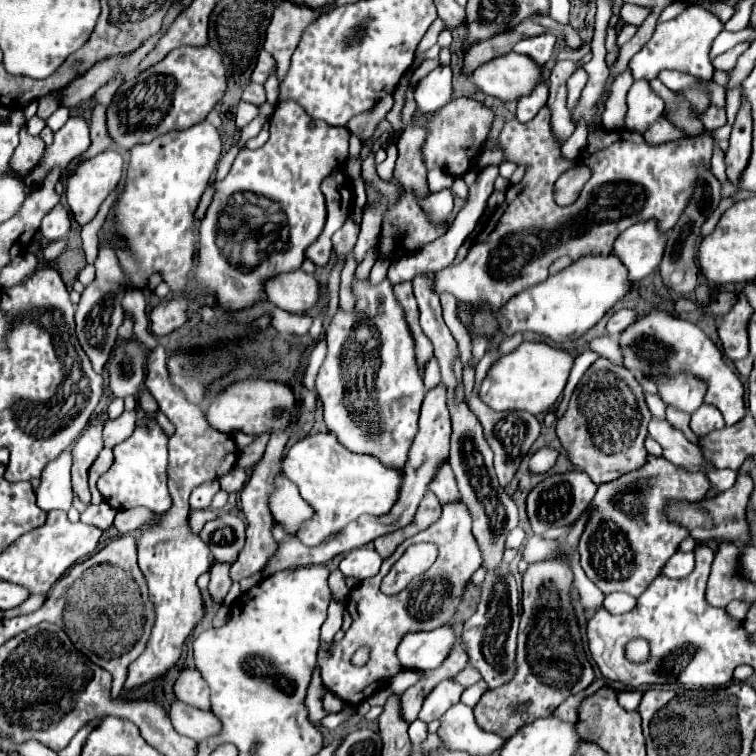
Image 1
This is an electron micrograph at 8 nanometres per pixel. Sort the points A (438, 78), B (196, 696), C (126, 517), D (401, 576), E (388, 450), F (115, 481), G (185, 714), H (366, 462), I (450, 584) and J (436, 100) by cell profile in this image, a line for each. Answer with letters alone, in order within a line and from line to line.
A J
B
C
D
E
F
G
H
I

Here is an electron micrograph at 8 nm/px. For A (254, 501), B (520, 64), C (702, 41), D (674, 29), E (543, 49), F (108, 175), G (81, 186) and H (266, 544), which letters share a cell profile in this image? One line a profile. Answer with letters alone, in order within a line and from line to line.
A H
B
C D
E
F G

